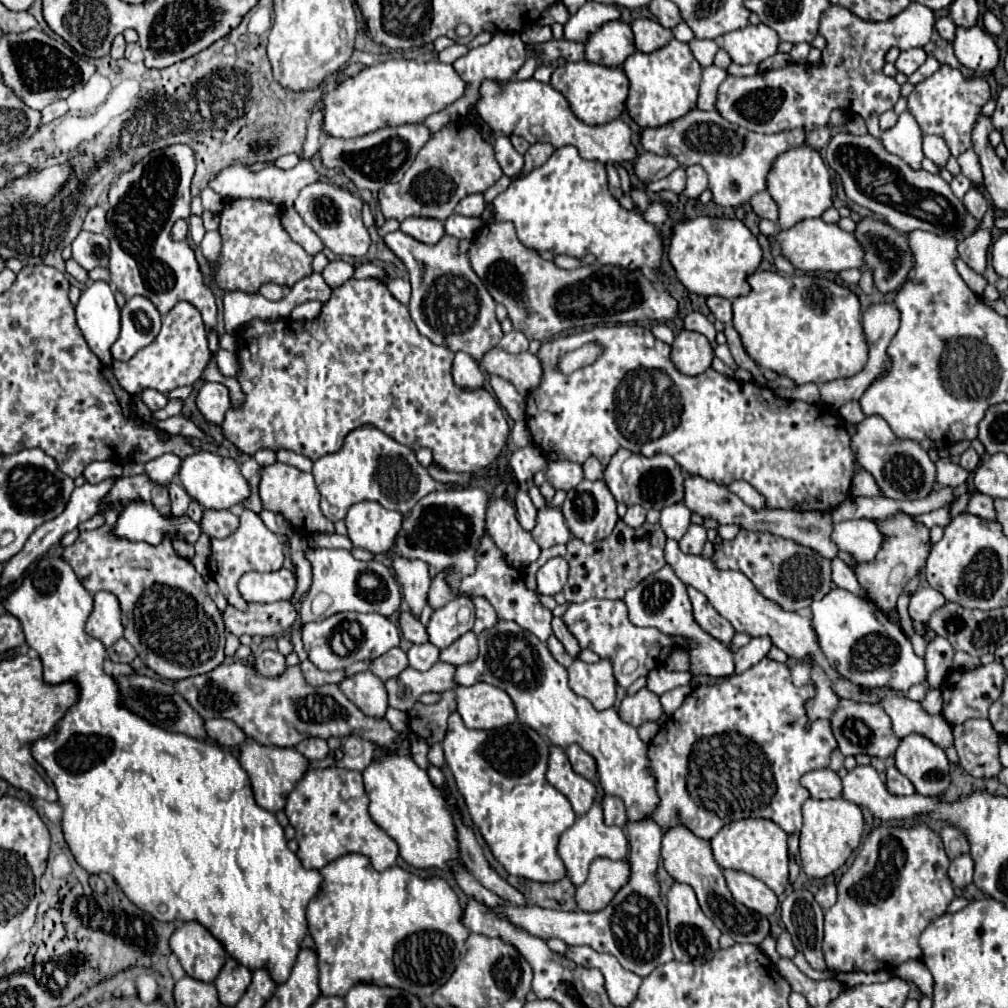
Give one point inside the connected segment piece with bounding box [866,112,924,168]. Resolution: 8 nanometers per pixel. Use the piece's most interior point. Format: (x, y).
(905, 140)

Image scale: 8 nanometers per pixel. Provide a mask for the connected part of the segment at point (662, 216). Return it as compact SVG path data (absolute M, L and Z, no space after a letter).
M662 202L650 204L644 212L644 220L650 222L650 224L656 224L656 226L660 226L666 218L668 218L668 212L666 212L666 206Z

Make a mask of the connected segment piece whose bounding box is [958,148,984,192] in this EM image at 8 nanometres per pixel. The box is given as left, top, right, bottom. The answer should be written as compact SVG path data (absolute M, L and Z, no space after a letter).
M972 148L966 150L966 152L962 152L962 154L958 156L958 164L960 164L960 168L962 168L962 174L968 176L974 184L980 184L978 188L980 188L980 192L984 192L984 188L982 188L982 174L980 174L980 164L978 164L976 152L974 152Z

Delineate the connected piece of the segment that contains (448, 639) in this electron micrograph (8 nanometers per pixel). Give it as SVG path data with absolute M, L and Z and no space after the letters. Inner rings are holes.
M454 598L448 604L444 604L442 608L434 610L430 616L430 622L426 624L426 632L428 632L428 640L436 646L436 648L448 648L456 638L460 638L460 634L472 630L474 626L474 610L472 610L472 602L468 598ZM462 606L470 608L470 616L466 622L458 620L458 610Z

